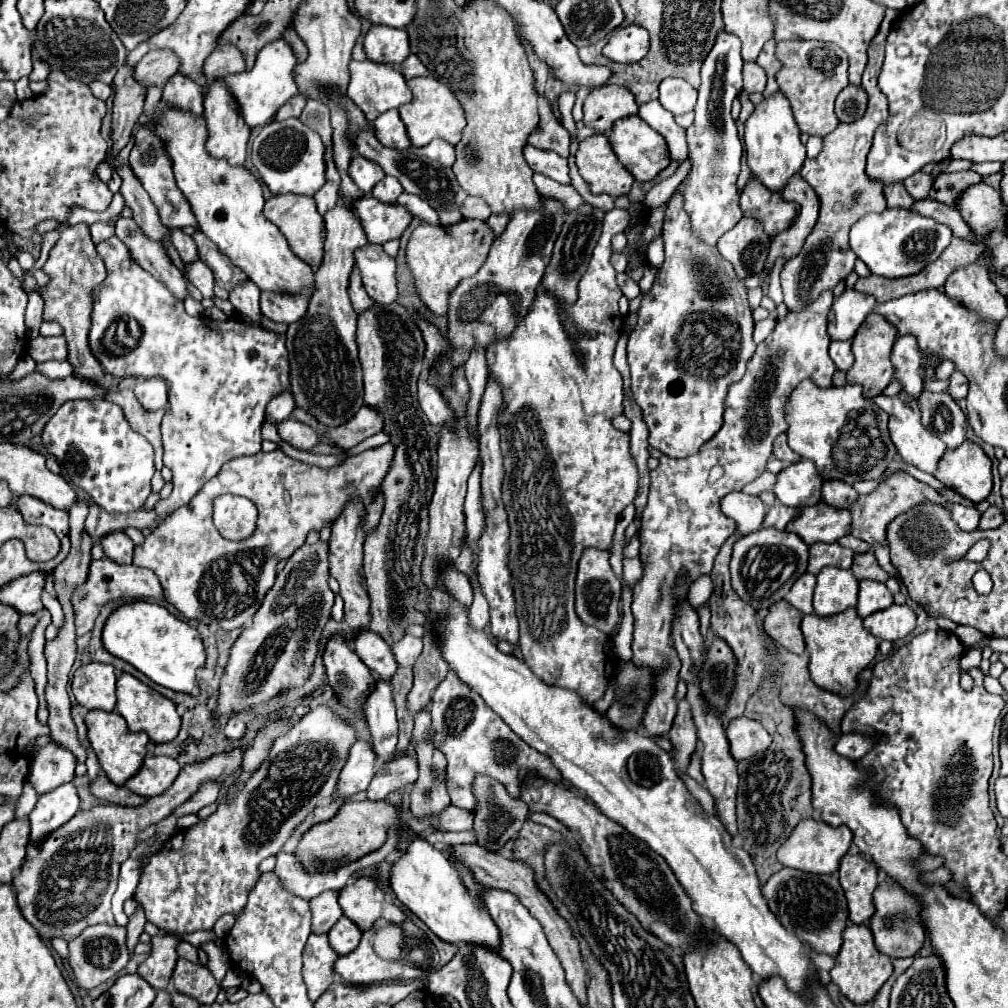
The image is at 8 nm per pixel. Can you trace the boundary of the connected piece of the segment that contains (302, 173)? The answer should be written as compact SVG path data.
M299 119L287 121L271 121L253 141L251 155L261 179L269 187L273 195L297 193L297 195L315 195L325 179L323 179L323 141L321 137L305 127Z

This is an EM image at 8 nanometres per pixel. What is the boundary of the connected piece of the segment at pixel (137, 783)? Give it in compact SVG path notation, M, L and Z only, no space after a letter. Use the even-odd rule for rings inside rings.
M147 757L139 773L125 787L143 797L157 797L173 785L179 771L181 765L173 757Z

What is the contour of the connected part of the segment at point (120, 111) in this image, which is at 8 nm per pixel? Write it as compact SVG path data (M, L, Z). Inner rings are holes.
M125 65L115 75L115 99L113 99L113 157L117 155L117 149L123 149L123 145L129 143L133 127L137 125L139 115L143 113L143 103L147 91L135 81L135 67Z

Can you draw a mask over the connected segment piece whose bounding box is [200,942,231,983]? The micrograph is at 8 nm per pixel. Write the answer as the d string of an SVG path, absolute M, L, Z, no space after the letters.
M214 942L204 943L200 949L204 950L211 959L211 961L208 961L206 967L211 971L216 981L220 983L231 966L227 954Z

